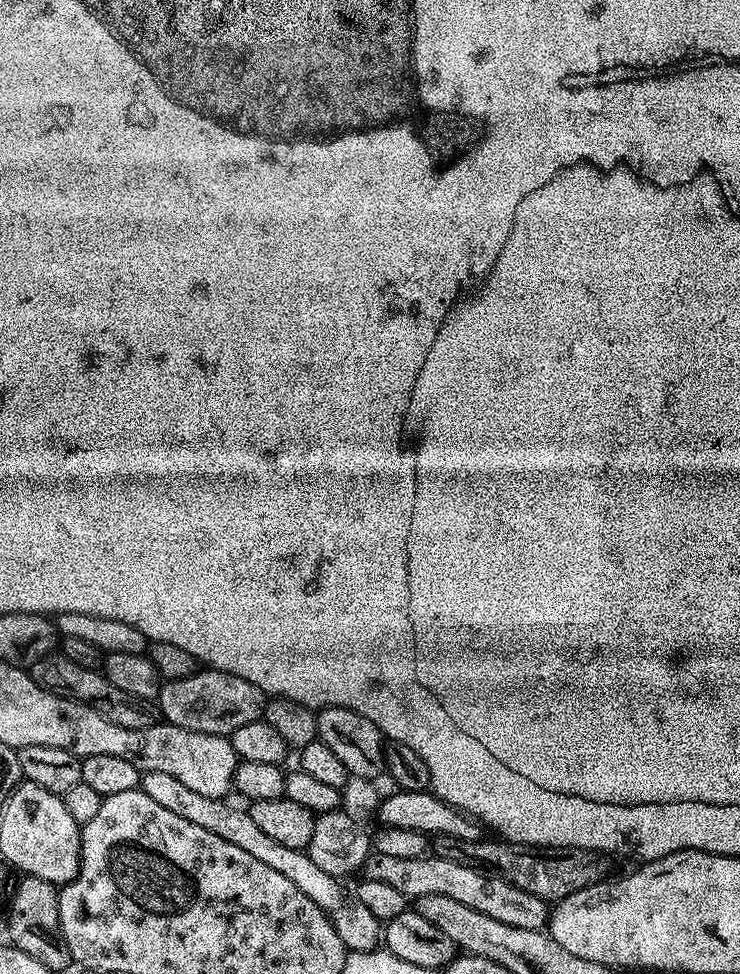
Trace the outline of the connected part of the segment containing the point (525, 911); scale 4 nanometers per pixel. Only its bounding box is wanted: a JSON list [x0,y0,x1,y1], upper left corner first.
[362,851,550,929]

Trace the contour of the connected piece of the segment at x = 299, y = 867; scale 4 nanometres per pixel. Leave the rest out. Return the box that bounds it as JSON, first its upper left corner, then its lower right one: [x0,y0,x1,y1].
[140,772,382,952]

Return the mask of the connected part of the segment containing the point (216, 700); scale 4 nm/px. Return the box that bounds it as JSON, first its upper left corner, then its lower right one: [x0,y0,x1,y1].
[158,668,266,737]

